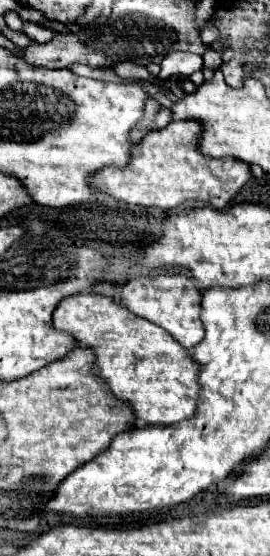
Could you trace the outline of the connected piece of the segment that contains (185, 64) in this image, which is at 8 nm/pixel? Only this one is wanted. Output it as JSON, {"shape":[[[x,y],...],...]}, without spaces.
{"shape":[[[170,53],[161,63],[160,77],[188,77],[202,69],[202,57],[194,53]]]}

